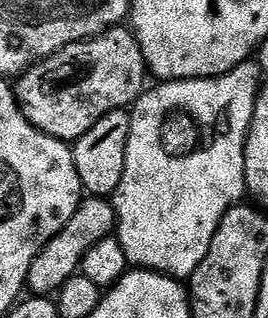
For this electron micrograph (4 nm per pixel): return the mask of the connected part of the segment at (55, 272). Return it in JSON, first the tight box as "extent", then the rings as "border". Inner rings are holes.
{"extent":[27,196,117,296],"border":[[[92,196],[82,197],[79,208],[75,208],[75,216],[63,224],[61,231],[54,236],[35,256],[35,264],[31,264],[27,290],[33,296],[53,296],[61,289],[62,284],[68,278],[72,278],[81,268],[81,257],[99,240],[110,237],[117,225],[117,213],[113,210],[112,201],[109,198],[94,198]]]}

